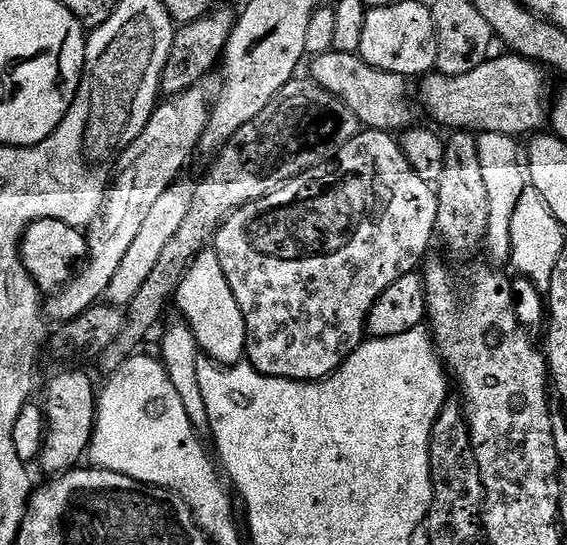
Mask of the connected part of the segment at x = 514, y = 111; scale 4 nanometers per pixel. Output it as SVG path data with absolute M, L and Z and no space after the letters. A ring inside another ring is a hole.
M503 53L500 59L488 58L463 76L438 73L426 76L420 82L423 84L419 87L419 99L428 117L436 119L440 128L530 136L549 119L549 95L547 99L547 83L543 74L545 71L540 64L514 53Z

